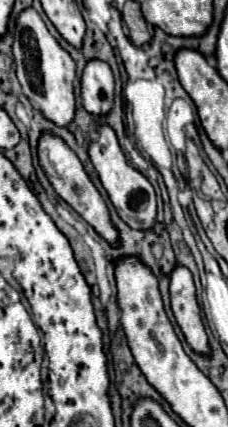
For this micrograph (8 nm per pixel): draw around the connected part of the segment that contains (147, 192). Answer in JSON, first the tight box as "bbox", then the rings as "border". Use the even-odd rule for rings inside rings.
{"bbox":[89,124,157,230],"border":[[[101,124],[99,132],[101,132],[101,138],[99,138],[99,142],[91,144],[89,156],[91,156],[91,162],[99,174],[99,180],[103,184],[103,188],[107,190],[117,214],[121,216],[123,222],[127,222],[135,230],[153,228],[157,222],[157,202],[155,202],[155,190],[153,190],[151,182],[139,170],[135,170],[127,164],[127,158],[117,142],[113,128],[109,128],[107,124]]]}

